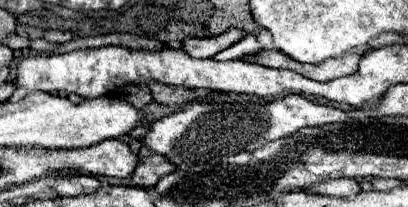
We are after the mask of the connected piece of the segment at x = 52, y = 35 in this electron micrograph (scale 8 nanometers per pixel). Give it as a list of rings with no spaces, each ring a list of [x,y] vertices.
[[[47,30],[45,32],[45,40],[47,42],[57,42],[57,44],[63,44],[63,42],[69,42],[73,38],[71,32],[63,32],[63,30]]]

